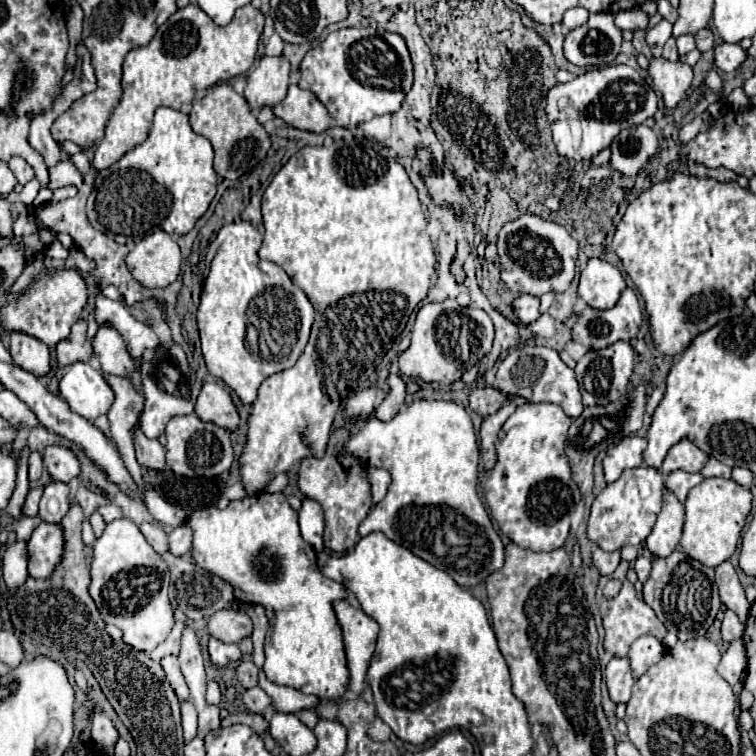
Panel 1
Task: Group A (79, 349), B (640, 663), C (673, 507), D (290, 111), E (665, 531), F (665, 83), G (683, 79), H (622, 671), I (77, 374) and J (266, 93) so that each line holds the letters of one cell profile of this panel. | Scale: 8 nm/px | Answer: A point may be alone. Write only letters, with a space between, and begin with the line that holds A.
A
B
C E
D
F G
H
I
J

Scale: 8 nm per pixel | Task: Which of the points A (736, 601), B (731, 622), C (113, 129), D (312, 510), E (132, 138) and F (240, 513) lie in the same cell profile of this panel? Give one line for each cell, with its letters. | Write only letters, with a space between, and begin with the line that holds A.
A
B
C E
D
F

